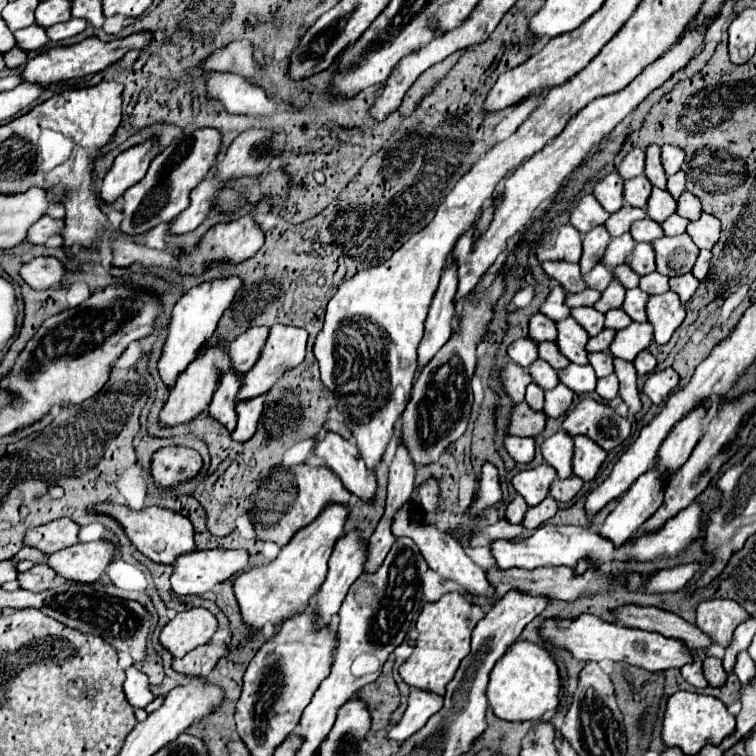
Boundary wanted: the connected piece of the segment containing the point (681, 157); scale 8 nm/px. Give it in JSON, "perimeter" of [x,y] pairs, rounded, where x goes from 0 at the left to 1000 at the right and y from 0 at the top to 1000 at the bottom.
{"perimeter":[[[876,192],[876,218],[884,231],[892,231],[894,226],[899,226],[905,213],[907,213],[905,197],[892,194],[892,192]]]}

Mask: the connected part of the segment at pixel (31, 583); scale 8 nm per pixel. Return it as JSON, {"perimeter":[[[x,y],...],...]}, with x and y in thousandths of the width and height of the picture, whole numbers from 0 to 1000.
{"perimeter":[[[61,745],[45,747],[40,755],[26,758],[24,761],[24,769],[26,769],[26,776],[29,779],[37,779],[37,782],[45,782],[45,784],[53,784],[53,782],[61,782],[63,779],[74,779],[79,774],[87,774],[87,771],[94,770],[74,761]]]}

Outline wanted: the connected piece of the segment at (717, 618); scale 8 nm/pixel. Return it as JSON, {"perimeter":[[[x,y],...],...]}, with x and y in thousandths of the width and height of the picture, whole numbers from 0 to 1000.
{"perimeter":[[[937,792],[921,803],[921,829],[955,856],[966,853],[979,821],[984,824],[992,816],[971,792]]]}

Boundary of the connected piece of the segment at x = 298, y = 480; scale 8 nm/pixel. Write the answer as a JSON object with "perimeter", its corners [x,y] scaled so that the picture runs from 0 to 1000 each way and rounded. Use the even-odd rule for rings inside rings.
{"perimeter":[[[389,615],[389,618],[370,618],[362,620],[344,642],[341,649],[333,655],[333,673],[328,676],[328,684],[336,694],[339,710],[349,716],[362,716],[370,724],[378,721],[394,700],[413,692],[418,681],[434,668],[434,665],[460,665],[463,649],[450,639],[450,634],[429,615],[413,618],[413,615]]]}

